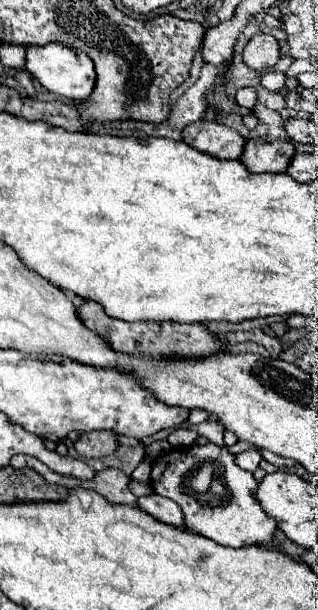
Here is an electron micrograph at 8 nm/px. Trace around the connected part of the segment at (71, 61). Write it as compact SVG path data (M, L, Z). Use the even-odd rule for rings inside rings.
M49 43L49 45L31 45L25 47L27 55L25 55L25 69L49 91L73 101L81 101L85 99L93 87L95 87L95 69L93 69L93 61L77 49L59 45L59 43Z

